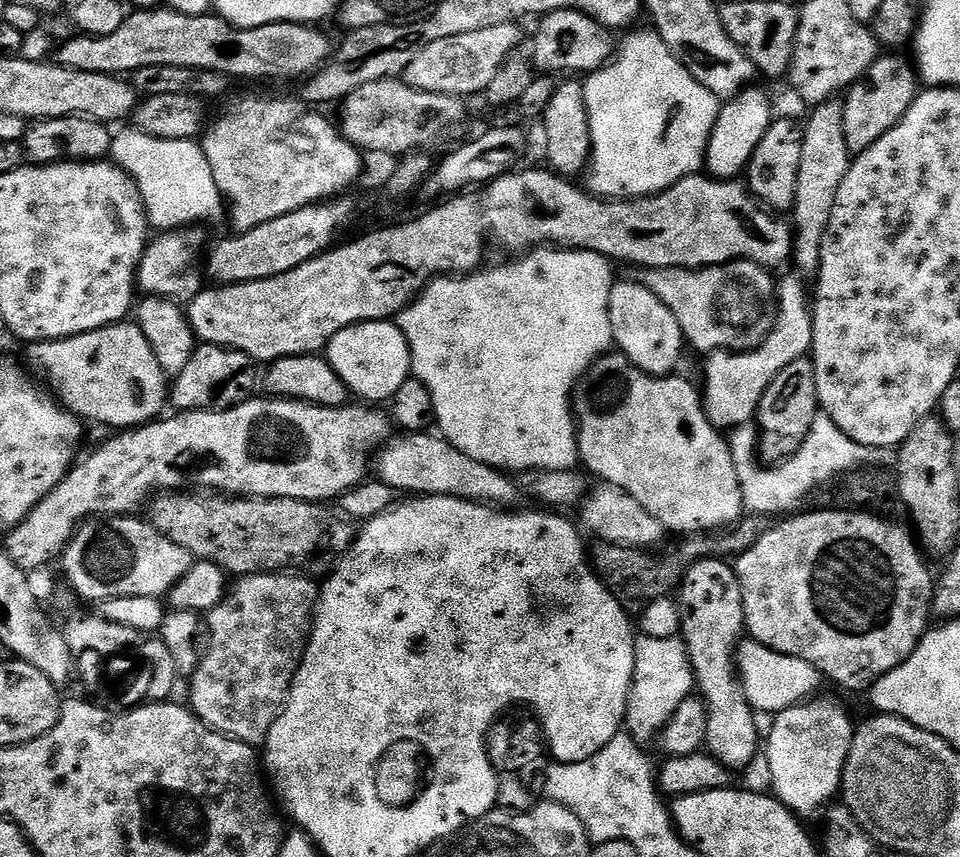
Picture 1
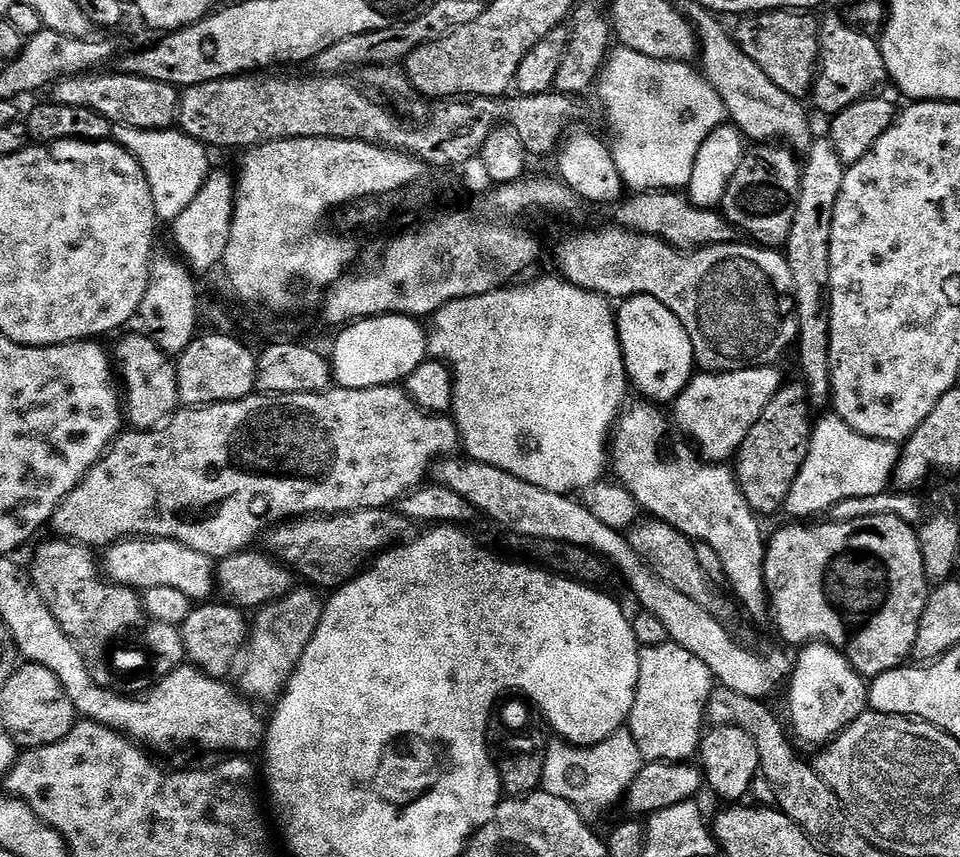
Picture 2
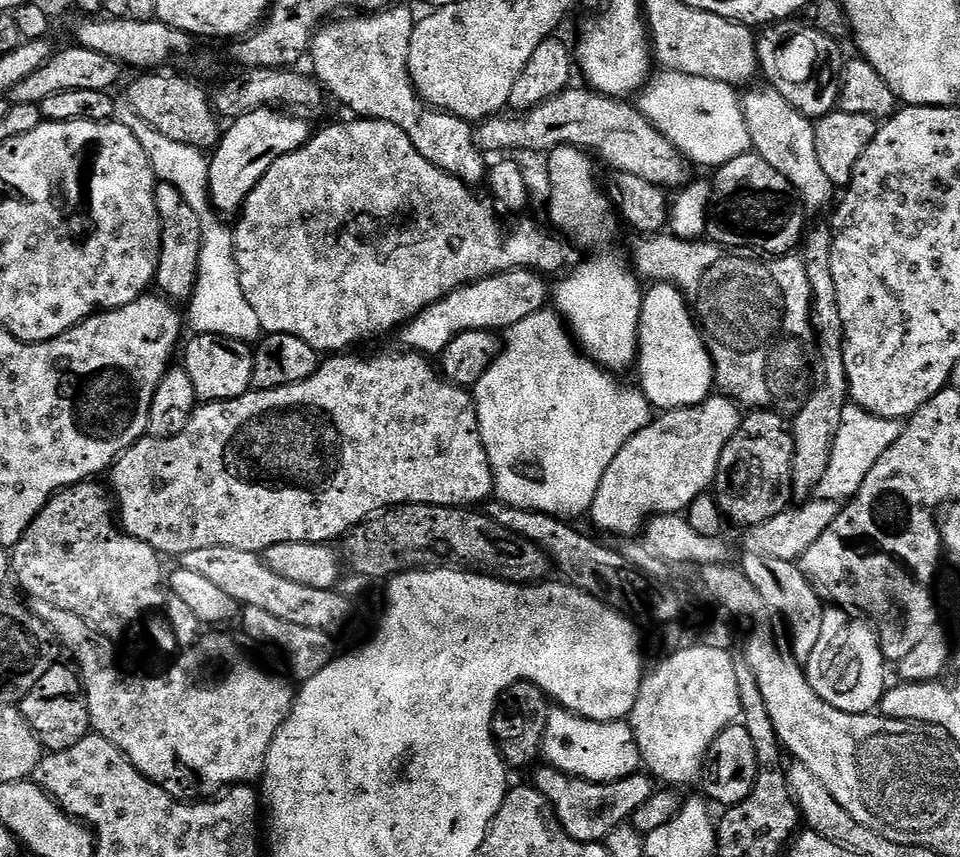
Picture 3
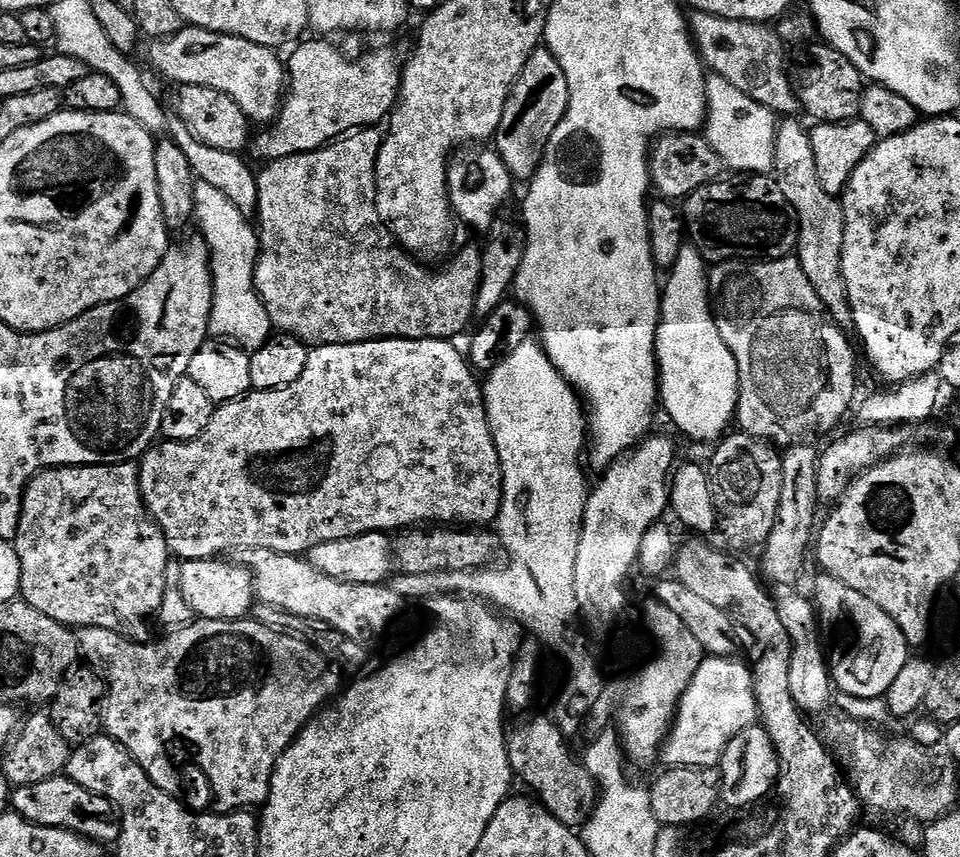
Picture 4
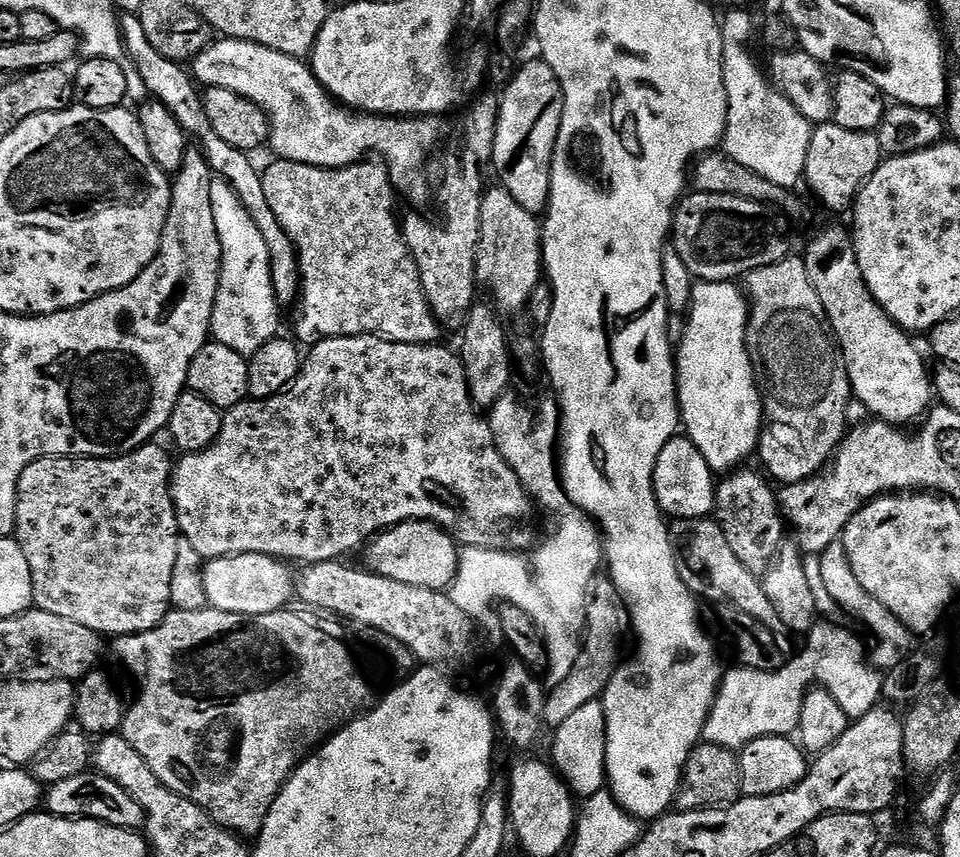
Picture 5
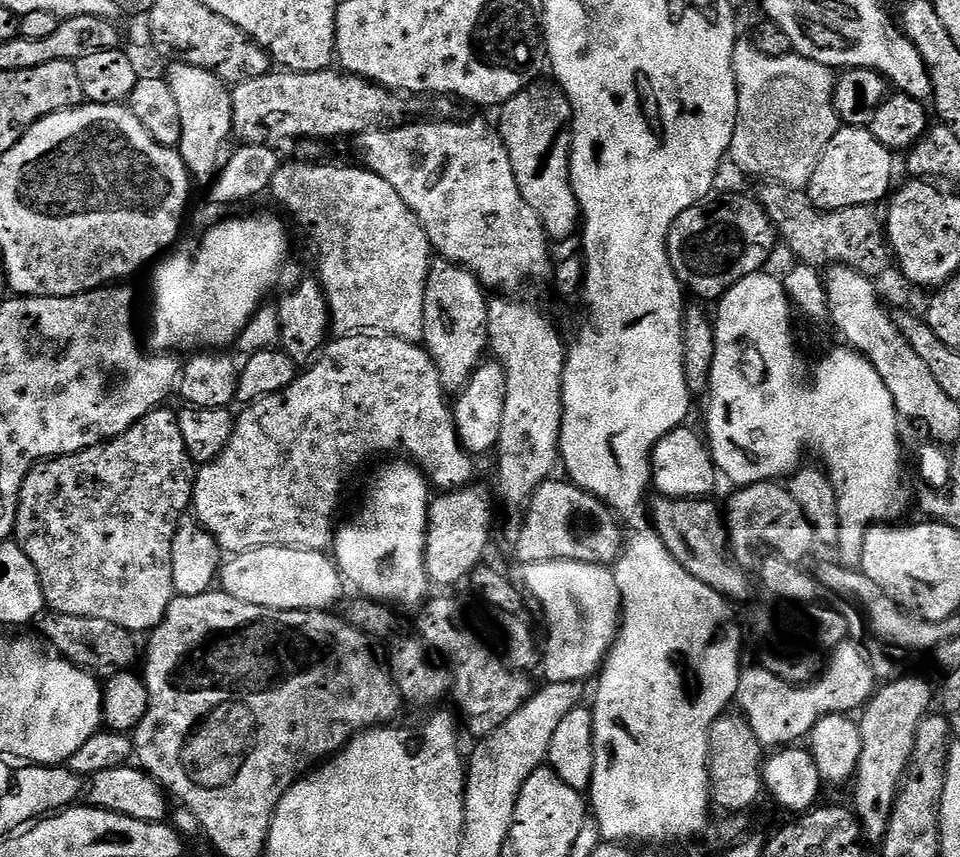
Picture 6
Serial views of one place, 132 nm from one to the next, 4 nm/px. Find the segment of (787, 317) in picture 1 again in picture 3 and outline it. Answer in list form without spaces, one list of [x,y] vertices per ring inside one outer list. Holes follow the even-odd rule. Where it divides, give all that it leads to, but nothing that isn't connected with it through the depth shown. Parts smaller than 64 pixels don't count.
[[[713,394],[708,399],[702,401],[701,404],[695,404],[692,408],[674,408],[661,411],[645,428],[638,430],[638,434],[634,434],[630,438],[630,442],[626,442],[626,446],[622,446],[622,450],[618,450],[614,462],[610,462],[610,466],[606,466],[606,474],[602,474],[602,482],[598,482],[598,494],[594,494],[594,502],[590,509],[590,517],[592,516],[593,522],[598,527],[605,528],[608,532],[613,532],[616,536],[636,538],[641,535],[644,525],[648,523],[651,517],[670,514],[671,512],[677,514],[687,513],[689,506],[713,487],[716,471],[718,470],[718,462],[722,458],[722,450],[726,450],[726,442],[730,442],[730,438],[736,436],[736,431],[740,428],[741,419],[742,412],[736,401],[728,399],[723,394]]]

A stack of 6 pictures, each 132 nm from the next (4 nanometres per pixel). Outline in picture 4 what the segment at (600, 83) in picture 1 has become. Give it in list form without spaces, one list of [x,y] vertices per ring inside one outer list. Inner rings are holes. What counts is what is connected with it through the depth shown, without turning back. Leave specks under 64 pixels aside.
[[[712,74],[707,77],[708,114],[702,129],[708,145],[724,159],[736,174],[768,174],[775,169],[776,129],[778,117],[766,106],[754,102],[742,90],[734,90],[730,82]]]

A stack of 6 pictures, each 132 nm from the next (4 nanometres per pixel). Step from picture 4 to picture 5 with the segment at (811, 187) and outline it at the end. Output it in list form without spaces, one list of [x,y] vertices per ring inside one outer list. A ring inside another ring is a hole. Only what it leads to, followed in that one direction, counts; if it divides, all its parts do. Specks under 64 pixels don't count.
[[[822,229],[809,242],[802,259],[840,344],[853,397],[861,400],[875,419],[885,420],[887,424],[908,426],[915,416],[923,417],[934,400],[930,370],[928,372],[926,362],[918,358],[913,349],[912,336],[898,327],[870,294],[856,261],[849,229]]]

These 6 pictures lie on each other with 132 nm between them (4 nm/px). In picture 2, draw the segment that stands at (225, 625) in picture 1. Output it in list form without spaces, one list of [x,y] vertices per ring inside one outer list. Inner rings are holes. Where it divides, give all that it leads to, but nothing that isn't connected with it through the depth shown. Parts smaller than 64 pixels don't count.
[[[293,587],[292,591],[287,592],[280,600],[264,605],[255,613],[256,621],[251,621],[246,645],[248,661],[244,664],[244,673],[240,676],[240,684],[238,683],[239,691],[249,701],[275,701],[283,696],[285,688],[288,687],[288,679],[300,665],[306,646],[310,646],[318,630],[325,601],[315,587],[303,587]]]

